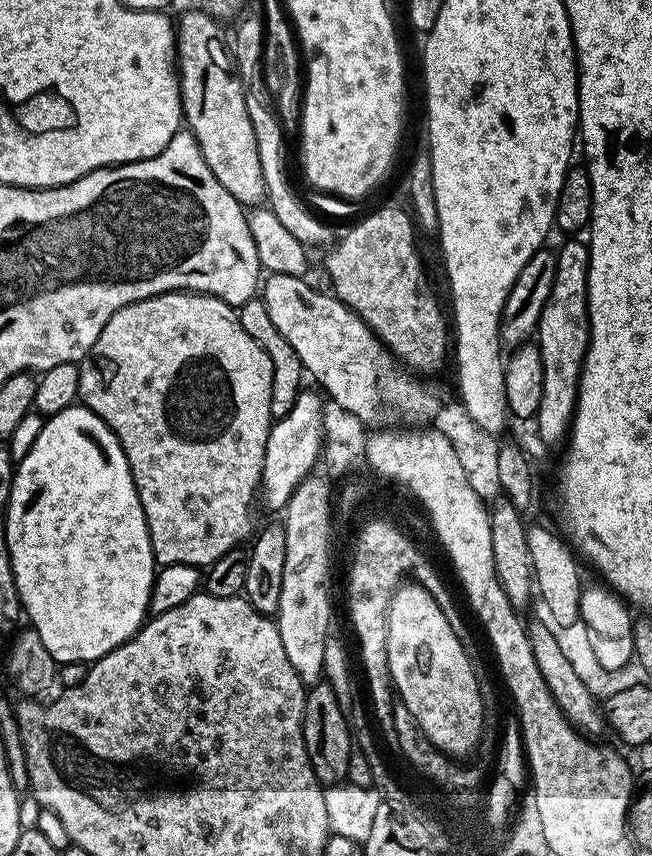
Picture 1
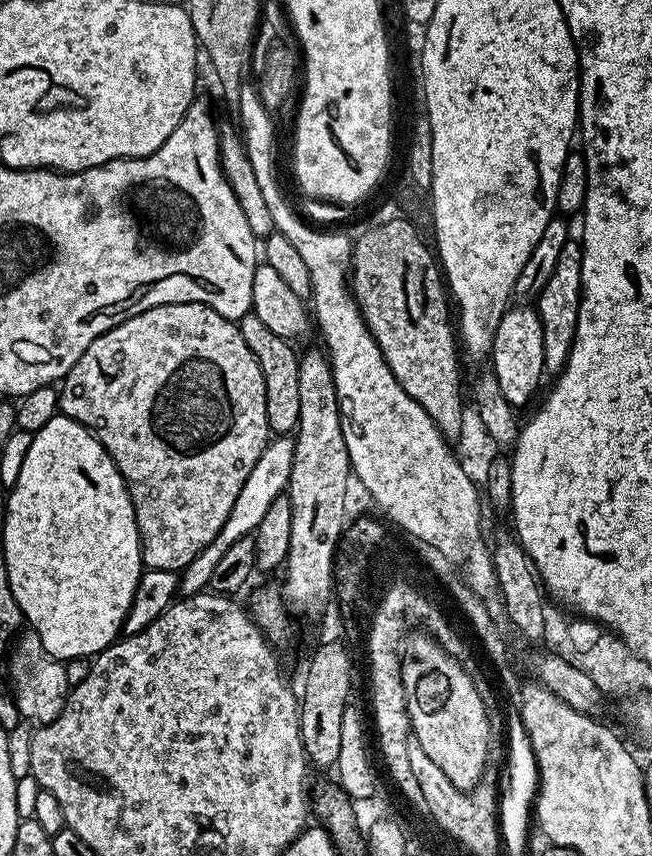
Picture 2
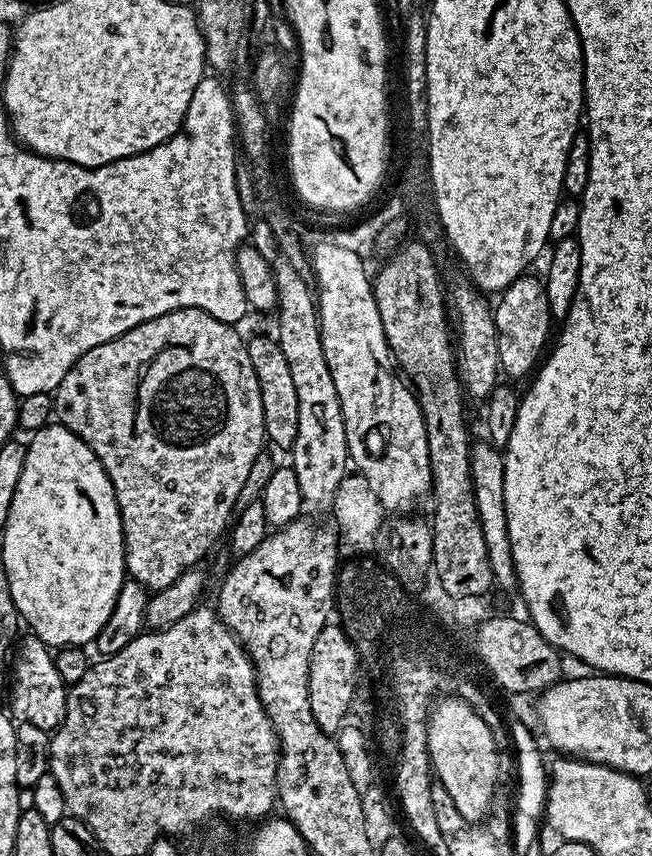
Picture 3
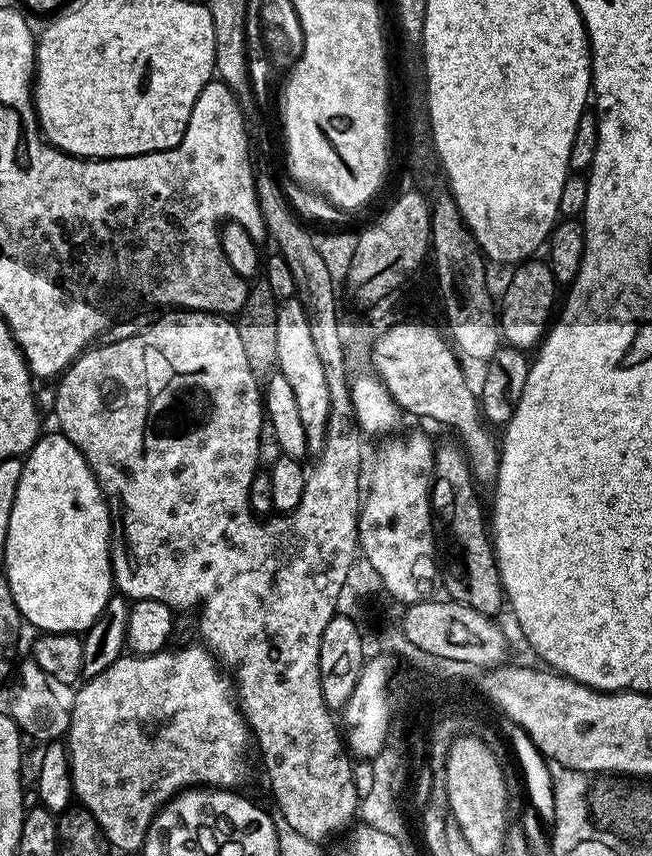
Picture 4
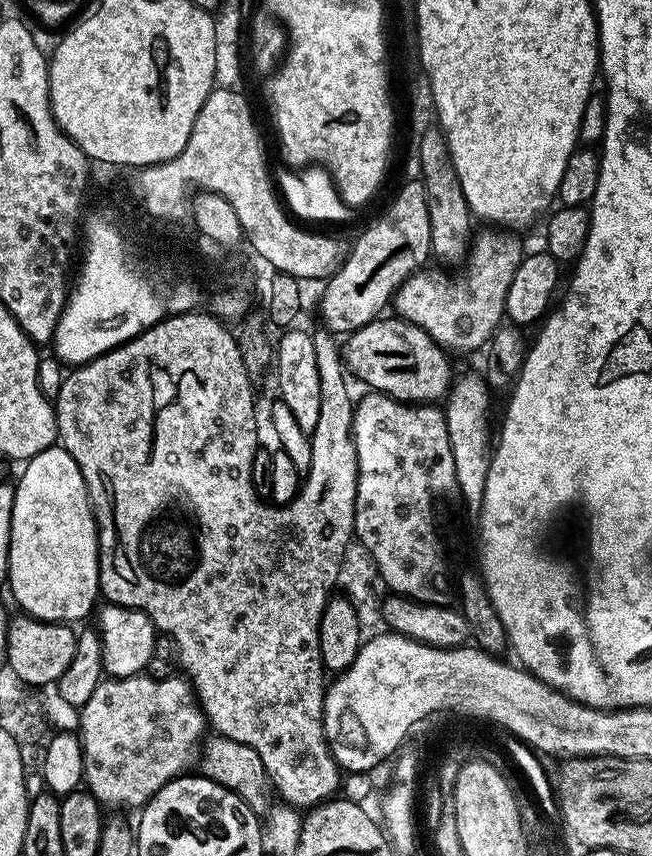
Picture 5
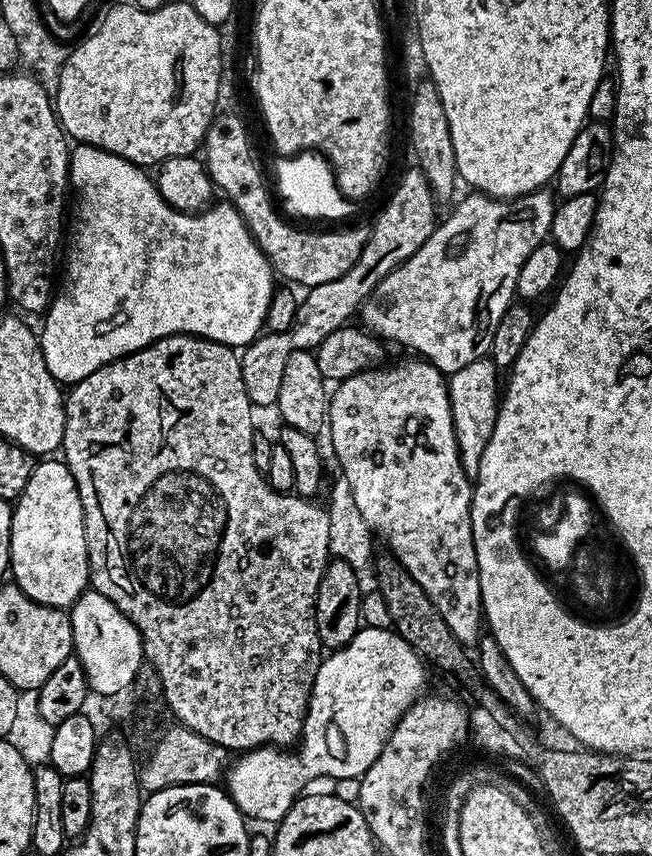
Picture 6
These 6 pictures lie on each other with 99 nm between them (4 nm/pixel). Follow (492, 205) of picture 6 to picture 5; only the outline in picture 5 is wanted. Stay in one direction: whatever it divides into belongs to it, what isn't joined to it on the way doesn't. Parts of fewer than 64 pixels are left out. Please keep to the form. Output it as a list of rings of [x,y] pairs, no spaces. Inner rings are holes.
[[[508,230],[484,231],[488,232],[475,233],[461,276],[451,280],[444,272],[421,270],[402,282],[394,297],[395,315],[399,319],[426,330],[438,347],[452,354],[483,349],[492,339],[492,333],[501,327],[510,278],[514,278],[514,270],[518,270],[526,252],[516,237],[519,235]]]

